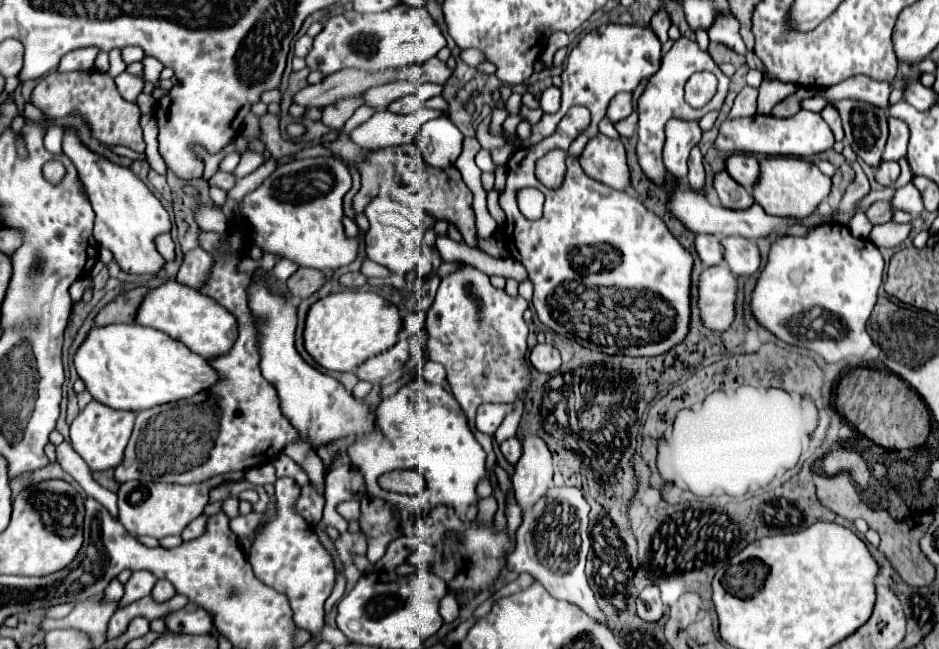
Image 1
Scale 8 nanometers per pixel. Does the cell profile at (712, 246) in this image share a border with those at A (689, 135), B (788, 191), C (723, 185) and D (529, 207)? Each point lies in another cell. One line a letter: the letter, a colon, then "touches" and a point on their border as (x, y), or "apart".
A: apart
B: apart
C: apart
D: apart

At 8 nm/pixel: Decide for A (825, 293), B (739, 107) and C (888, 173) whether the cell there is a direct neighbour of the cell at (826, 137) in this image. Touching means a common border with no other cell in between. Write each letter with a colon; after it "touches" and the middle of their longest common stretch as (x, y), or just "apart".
A: apart
B: touches (743, 116)
C: apart

